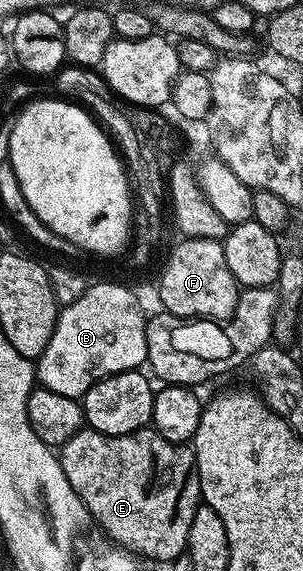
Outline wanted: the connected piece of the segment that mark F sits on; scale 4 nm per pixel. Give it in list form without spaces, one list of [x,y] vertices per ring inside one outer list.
[[[218,239],[179,240],[181,243],[168,255],[168,268],[158,280],[160,306],[169,315],[189,321],[194,319],[211,319],[228,321],[237,314],[240,305],[241,286],[234,273],[226,265],[224,245]]]

